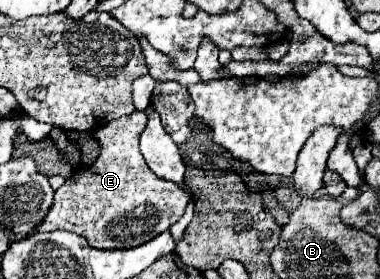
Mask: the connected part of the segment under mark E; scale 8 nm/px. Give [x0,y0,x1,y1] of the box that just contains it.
[38,112,188,250]

